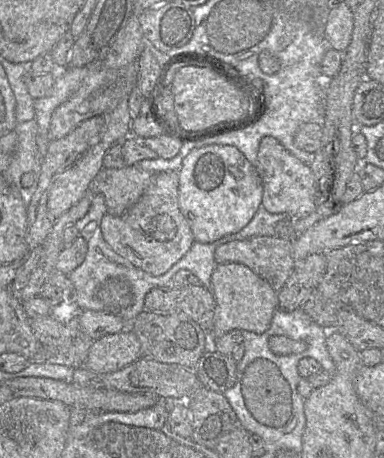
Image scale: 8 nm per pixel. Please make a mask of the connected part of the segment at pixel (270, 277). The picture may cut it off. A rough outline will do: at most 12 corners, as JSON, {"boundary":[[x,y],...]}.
{"boundary":[[256,236],[216,248],[278,292],[296,267],[292,241]]}

